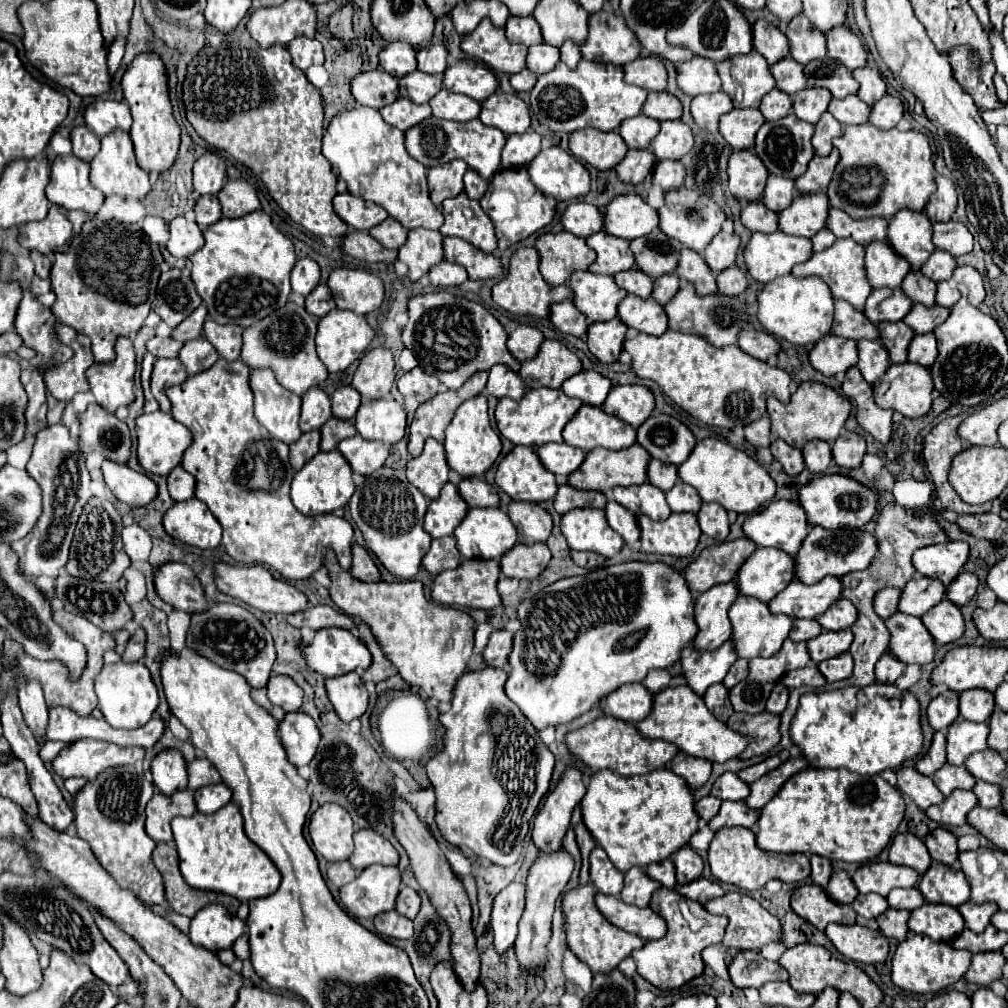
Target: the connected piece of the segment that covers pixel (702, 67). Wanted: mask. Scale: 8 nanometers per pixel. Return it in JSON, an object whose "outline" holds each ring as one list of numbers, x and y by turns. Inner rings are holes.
{"outline":[[693,56,693,60,687,60,677,66,677,86,681,92,689,96,709,94,721,90,721,80,715,70,715,62,705,60,701,56]]}

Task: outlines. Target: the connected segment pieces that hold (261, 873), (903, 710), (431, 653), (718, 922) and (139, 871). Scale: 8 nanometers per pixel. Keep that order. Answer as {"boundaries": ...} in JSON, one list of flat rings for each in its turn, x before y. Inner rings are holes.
{"boundaries":[[[235,802,225,804,217,814,195,812,189,818,177,816,171,820,171,826,179,852,179,868,189,886,223,892,241,902,269,896,279,888,279,870,269,856,245,836,243,816]],[[871,684,865,688,845,688,819,694,803,694,799,708,789,728,791,740,801,748,801,756,813,768,847,768,857,774,881,774,889,768,899,768,905,760,915,758,923,748,923,734,919,724,919,702,907,690,897,690,889,684]],[[331,548,325,550,325,568,331,578,331,600,351,616,361,618,373,630,385,656,409,686,419,686,429,698,449,702,455,682,463,674,473,652,473,618,461,610,435,604,423,594,417,580,361,582,337,564]],[[659,888,651,896,649,908,653,912,657,912,659,916,663,916,663,920,667,922,667,934,659,940,647,942,641,950,633,952,631,958,637,964,637,972,647,982,657,986,659,990,673,990,673,988,679,988,685,982,697,978,703,972,705,964,701,960,701,952,703,952,703,948,707,948,711,944,719,944,723,940,727,920,725,920,725,916,709,914,699,902,679,896,677,892,667,890,667,888],[675,928,679,928,679,946,675,944]],[[117,766,101,772,95,782,89,782,77,796,75,796,75,826,77,836,89,842,95,858,99,864,117,880,121,888,127,888,137,894,139,900,145,904,161,904,165,900,165,888,163,880,157,868,153,868,151,852,155,848,155,842,145,832,145,806,153,796,153,784,145,780,143,772,139,772,135,766]]]}

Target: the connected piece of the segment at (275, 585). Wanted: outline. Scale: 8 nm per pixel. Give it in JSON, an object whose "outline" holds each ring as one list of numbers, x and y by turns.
{"outline":[[215,564,215,576,217,576,217,588,223,594,229,594,233,598,243,600,251,608,263,610,263,612,281,612,281,614,295,614,299,610,307,608,307,596,299,592,293,584,285,580,277,580,265,566,229,566,229,564]]}

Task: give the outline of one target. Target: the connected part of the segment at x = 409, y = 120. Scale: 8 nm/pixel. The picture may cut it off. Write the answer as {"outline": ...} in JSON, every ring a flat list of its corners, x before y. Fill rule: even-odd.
{"outline":[[397,98,393,104,383,106,379,112,387,124,399,130,407,130,431,116,429,104,415,104,409,98]]}

